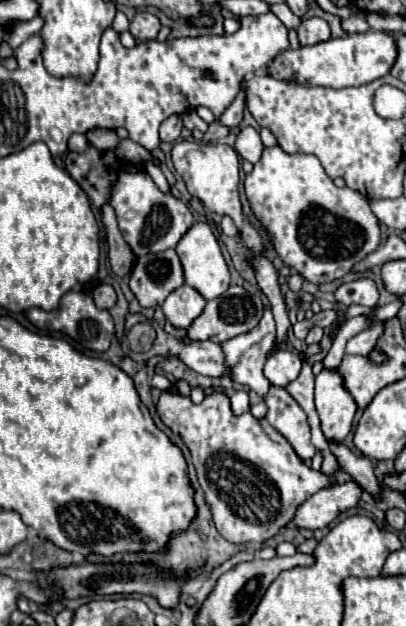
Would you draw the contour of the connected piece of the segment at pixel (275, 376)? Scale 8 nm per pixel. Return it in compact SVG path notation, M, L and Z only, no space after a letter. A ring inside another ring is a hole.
M278 350L264 364L264 376L270 380L272 386L286 388L292 380L298 378L298 374L300 374L298 356L290 354L288 350Z

